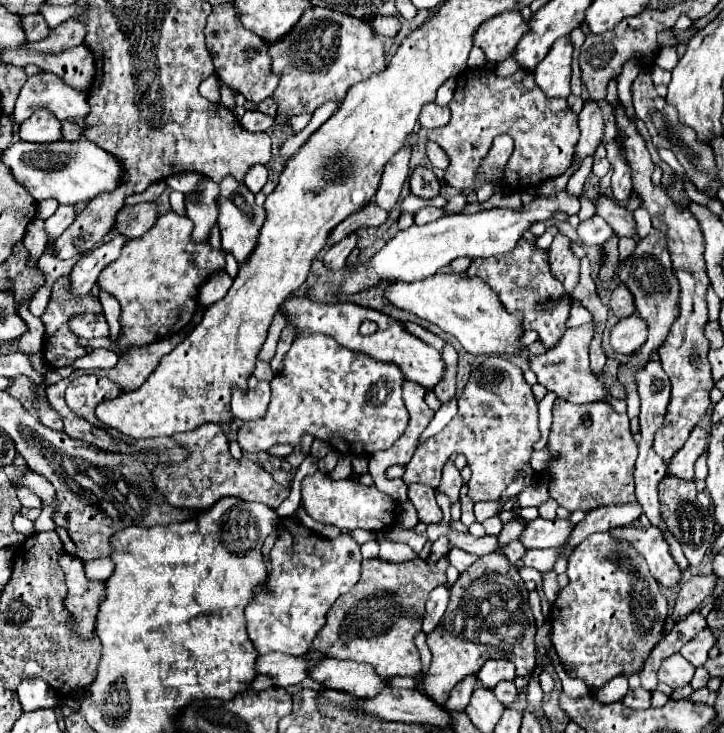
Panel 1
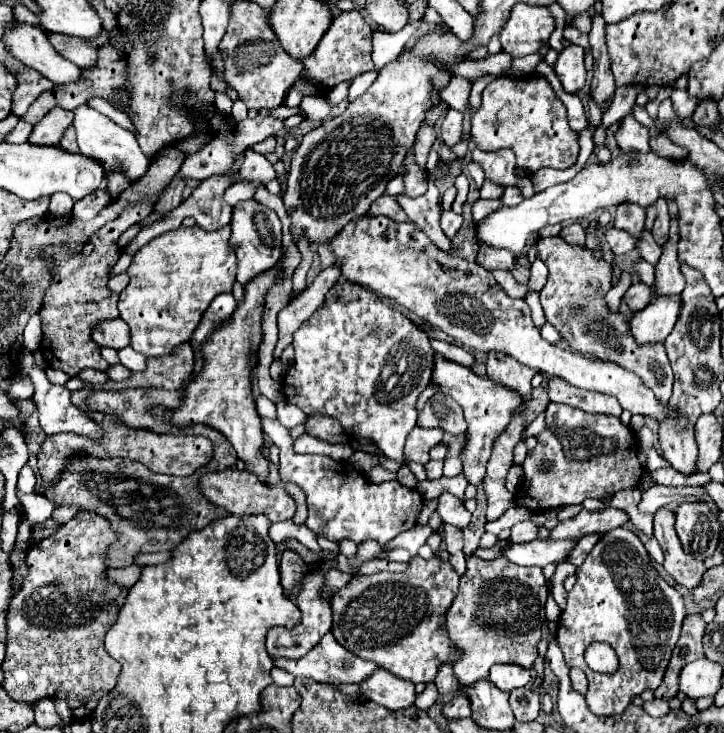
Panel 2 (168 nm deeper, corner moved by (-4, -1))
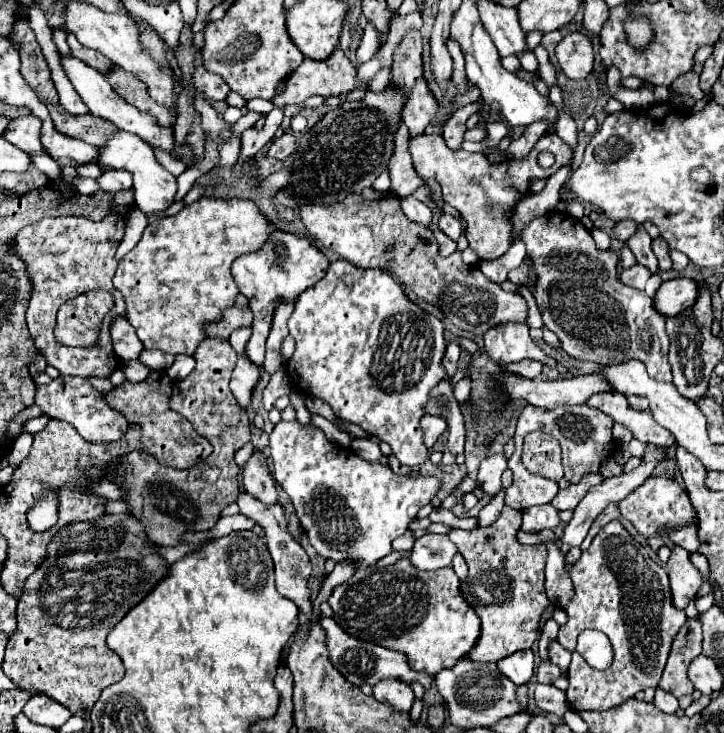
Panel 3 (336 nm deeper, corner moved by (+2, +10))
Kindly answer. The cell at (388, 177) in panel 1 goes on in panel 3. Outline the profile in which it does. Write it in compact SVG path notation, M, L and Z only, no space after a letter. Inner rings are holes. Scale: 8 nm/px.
M437 229L433 235L435 235L437 243L439 243L439 251L441 251L441 257L449 257L451 253L455 253L455 249L457 249L457 243L455 243L455 241L451 241L449 237L445 237L445 233L441 233L439 229Z

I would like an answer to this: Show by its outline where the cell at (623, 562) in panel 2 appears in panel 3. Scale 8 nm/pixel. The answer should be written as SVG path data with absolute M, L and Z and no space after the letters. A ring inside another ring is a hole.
M611 521L595 535L591 547L587 551L583 551L581 559L573 565L569 575L575 585L575 595L569 601L569 605L565 607L569 621L559 629L559 643L565 649L573 651L573 661L567 669L567 677L569 677L567 699L569 699L571 709L605 711L605 709L625 703L637 691L643 691L647 687L655 689L661 681L661 675L663 675L663 669L665 669L665 663L667 663L667 657L671 651L671 643L673 643L677 631L681 629L681 625L687 621L685 611L675 609L671 603L669 577L667 577L665 569L649 557L647 549L643 545L639 545L619 521ZM583 629L597 629L609 637L615 655L613 655L611 667L607 667L605 671L597 671L591 665L587 665L587 661L575 651L577 637Z

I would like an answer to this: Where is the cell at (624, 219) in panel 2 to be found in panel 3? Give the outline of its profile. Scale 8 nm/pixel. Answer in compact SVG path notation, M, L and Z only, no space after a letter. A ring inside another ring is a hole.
M637 229L637 233L627 241L627 245L631 247L633 255L637 257L637 263L641 263L643 267L647 267L651 273L657 271L657 257L651 249L651 237L647 235L645 229Z

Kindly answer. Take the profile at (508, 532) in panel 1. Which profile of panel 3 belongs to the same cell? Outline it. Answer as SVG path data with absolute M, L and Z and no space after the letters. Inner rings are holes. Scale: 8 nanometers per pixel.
M505 507L501 517L485 529L453 529L449 539L459 547L469 565L469 577L461 583L465 601L477 611L481 621L481 637L473 651L467 655L473 661L497 663L515 651L531 649L543 611L549 607L545 595L545 545L521 545L517 531L521 527L521 513Z

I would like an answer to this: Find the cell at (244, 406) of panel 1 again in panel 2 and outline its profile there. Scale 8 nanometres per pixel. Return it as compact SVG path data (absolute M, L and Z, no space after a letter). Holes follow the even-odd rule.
M261 418L263 432L271 438L271 442L279 448L279 476L283 482L297 482L301 490L307 496L309 506L309 518L307 526L315 534L327 536L331 542L337 542L341 538L349 538L355 544L361 544L363 540L377 540L381 544L389 542L397 534L409 530L417 522L417 514L421 512L423 498L417 490L405 488L399 482L381 482L373 484L367 480L365 474L355 470L349 462L337 462L329 456L321 454L297 454L293 452L293 440L289 436L289 430L279 422L271 418Z

